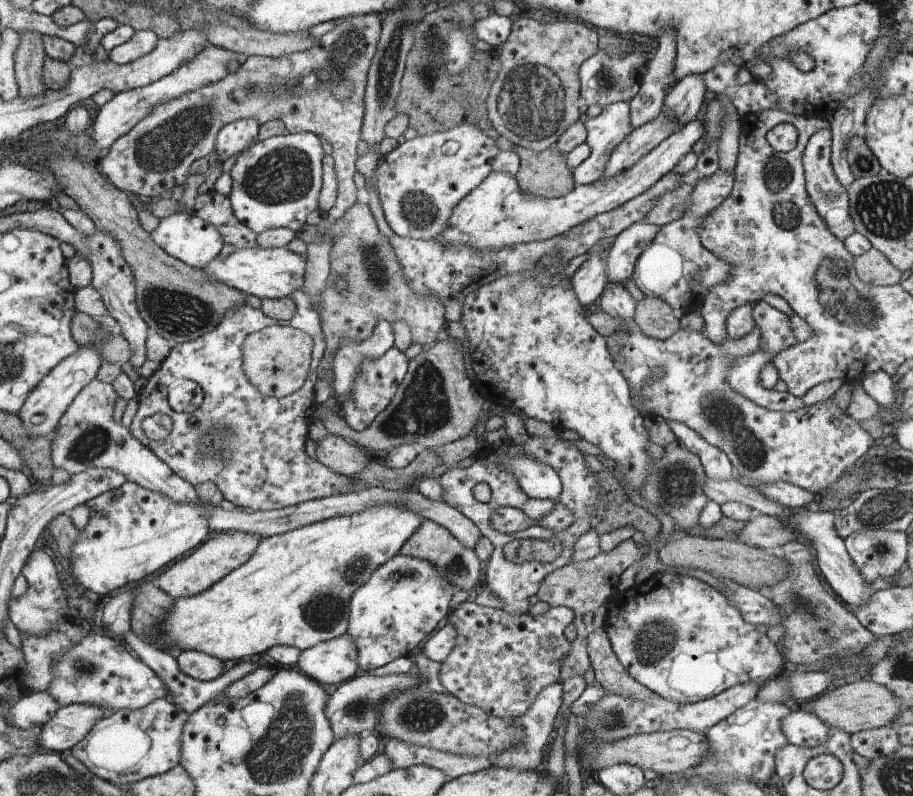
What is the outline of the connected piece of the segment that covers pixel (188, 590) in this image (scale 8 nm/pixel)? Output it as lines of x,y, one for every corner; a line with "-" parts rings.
239,531
218,533
215,538
210,538
210,541
198,546
198,549
194,550
190,556
178,560
166,572
158,574
154,580
155,584
172,599
189,598
196,596
196,594
205,593
210,589
210,586
217,585
219,581
222,581
222,578
249,561
261,540
262,536

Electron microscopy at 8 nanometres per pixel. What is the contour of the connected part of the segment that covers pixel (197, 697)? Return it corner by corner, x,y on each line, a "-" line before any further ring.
128,630
122,638
130,651
136,654
138,658
146,662
165,682
165,685
169,687
168,699
172,701
172,704
176,703
178,708
181,708
186,714
192,714
195,710
203,707
206,703
216,699
217,697
234,682
238,682
244,676
248,676
251,672
254,672
257,668
260,668
258,664
253,664
253,660
237,663
228,672
221,674
220,677
211,681
194,680
194,678
188,676
188,674
182,672
181,668
177,666
176,657
171,654
166,654
166,651
160,650
154,647
152,643
146,639
142,639
139,635
136,635
132,630

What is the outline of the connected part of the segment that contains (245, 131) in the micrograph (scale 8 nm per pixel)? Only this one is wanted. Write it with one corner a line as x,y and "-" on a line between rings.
239,119
224,126
217,135
218,160
225,161
230,156
240,155
254,145
258,137
259,126
256,119

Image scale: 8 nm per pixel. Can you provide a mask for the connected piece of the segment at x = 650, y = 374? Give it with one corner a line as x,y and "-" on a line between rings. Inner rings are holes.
635,325
629,326
624,333
618,331
608,337
614,363
617,363
621,374
632,382
634,400
644,399
644,408
639,408
641,414
659,415
667,422
685,423
706,442
728,455
736,475
750,480
751,484
781,481
798,485
812,494
820,494
850,471
855,462
874,444
872,436
846,411
838,408
834,397
796,411
770,411
743,398
726,383
729,365
734,358
755,354
760,349
760,332
757,326
747,336
727,339
720,346
714,344
704,333
682,329
673,337
662,341
644,335
-
657,371
661,371
663,375
655,375

